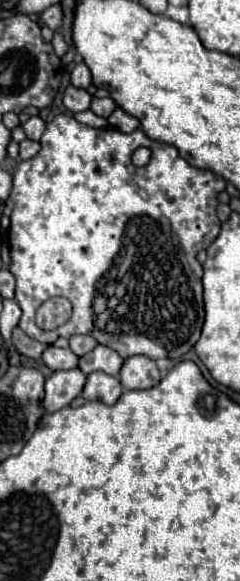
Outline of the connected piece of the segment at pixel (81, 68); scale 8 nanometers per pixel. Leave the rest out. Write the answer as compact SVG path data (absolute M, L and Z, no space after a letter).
M80 62L80 64L76 64L76 68L72 70L72 74L70 74L70 82L72 82L72 86L76 86L76 88L88 88L90 86L90 80L92 80L92 76L90 76L90 70Z

